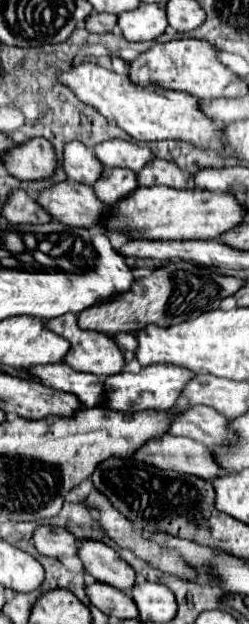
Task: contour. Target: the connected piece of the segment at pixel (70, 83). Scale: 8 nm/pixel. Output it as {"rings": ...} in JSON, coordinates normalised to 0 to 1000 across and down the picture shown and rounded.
{"rings":[[[313,103],[281,112],[225,115],[225,125],[241,135],[273,138],[321,163],[369,170],[386,179],[402,179],[434,196],[490,205],[506,215],[522,215],[538,224],[610,228],[610,224],[755,224],[787,234],[835,237],[859,228],[884,237],[884,202],[867,202],[843,189],[827,189],[795,176],[795,157],[675,144],[651,138],[554,138],[522,131],[514,122],[466,119],[450,112],[426,112],[394,103]]]}

